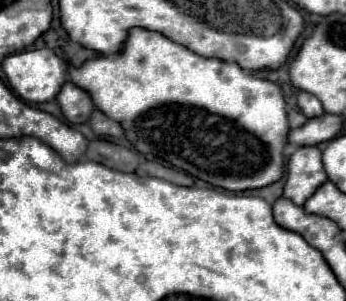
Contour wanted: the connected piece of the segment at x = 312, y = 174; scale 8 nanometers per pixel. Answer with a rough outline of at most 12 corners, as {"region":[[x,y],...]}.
{"region":[[300,147],[286,167],[284,197],[296,205],[328,179],[318,147]]}

